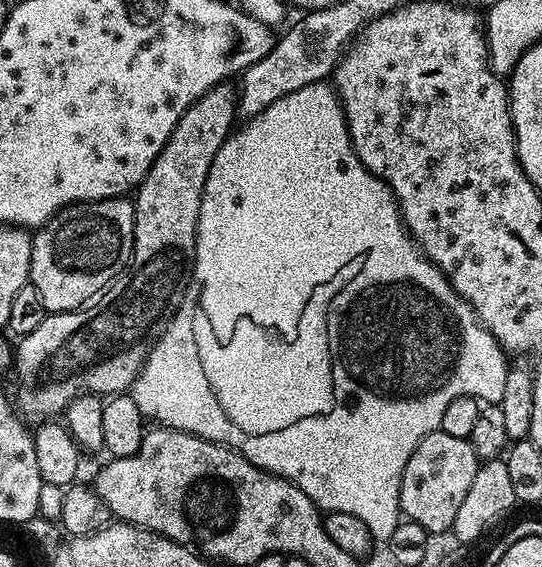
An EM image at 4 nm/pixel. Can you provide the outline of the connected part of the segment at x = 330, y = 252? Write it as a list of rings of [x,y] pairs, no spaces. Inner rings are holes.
[[[327,81],[315,82],[310,84],[308,88],[298,88],[298,92],[290,92],[290,96],[282,96],[278,100],[274,100],[274,104],[270,104],[270,108],[266,108],[258,116],[247,119],[243,125],[241,130],[239,127],[235,132],[229,134],[228,139],[222,144],[222,148],[218,148],[218,156],[214,156],[214,164],[210,164],[210,172],[206,176],[206,184],[198,212],[196,260],[192,264],[192,280],[188,283],[188,290],[184,293],[184,299],[178,312],[173,316],[172,322],[166,328],[163,336],[153,344],[152,350],[144,362],[144,367],[140,369],[140,374],[133,380],[130,387],[132,399],[134,404],[138,404],[138,408],[144,413],[145,419],[152,421],[153,418],[156,421],[153,423],[169,430],[181,430],[187,434],[216,442],[220,446],[230,446],[233,450],[239,450],[242,456],[246,456],[246,460],[250,460],[250,464],[271,474],[276,474],[279,478],[285,478],[286,481],[302,488],[302,492],[306,492],[306,496],[310,496],[310,500],[321,511],[346,512],[349,516],[358,516],[358,520],[362,520],[362,524],[366,524],[366,528],[377,543],[387,543],[388,538],[394,536],[394,528],[398,528],[398,524],[402,521],[398,488],[402,484],[402,472],[406,472],[406,460],[410,460],[414,448],[418,448],[418,444],[423,438],[430,436],[435,430],[439,430],[442,424],[442,415],[445,414],[446,407],[451,401],[459,398],[474,398],[484,404],[487,402],[499,404],[502,400],[502,388],[506,384],[509,367],[509,363],[504,362],[505,351],[500,349],[494,336],[476,319],[472,305],[462,296],[458,296],[455,288],[448,283],[444,273],[422,253],[420,247],[413,242],[407,229],[401,228],[400,207],[397,206],[395,198],[390,196],[388,185],[365,168],[362,160],[358,160],[348,135],[348,125],[344,119],[344,109],[340,106],[340,97]]]

